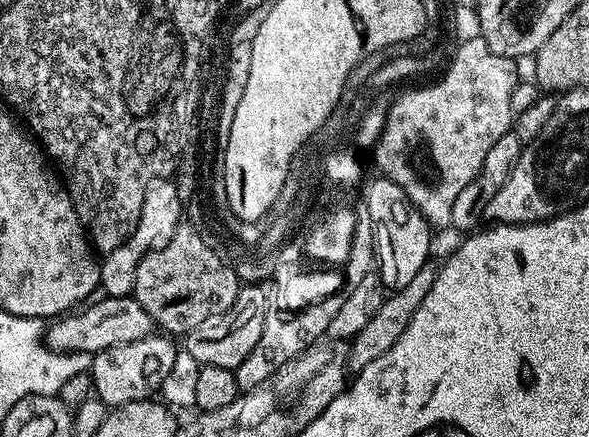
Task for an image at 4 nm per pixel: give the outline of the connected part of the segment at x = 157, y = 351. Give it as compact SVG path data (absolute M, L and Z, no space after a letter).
M152 335L137 339L137 343L121 343L94 354L89 370L94 396L100 397L108 407L154 398L162 390L173 359L177 359L180 352L171 341L174 340L167 335Z

